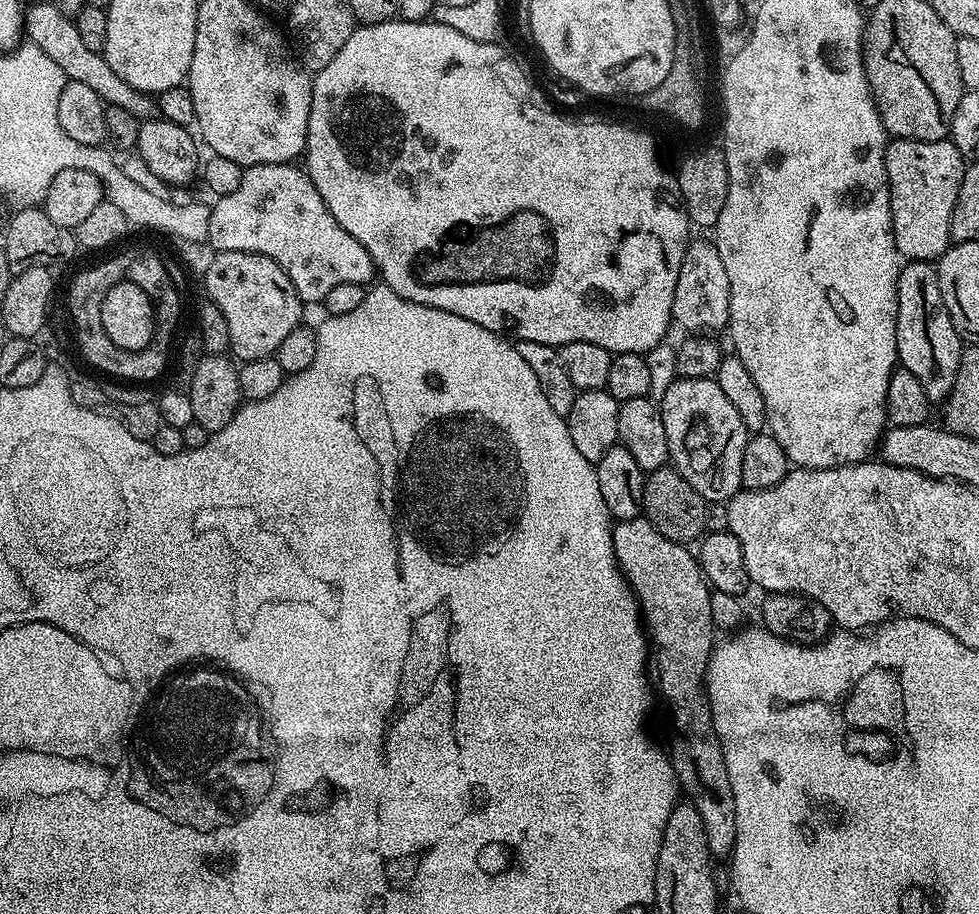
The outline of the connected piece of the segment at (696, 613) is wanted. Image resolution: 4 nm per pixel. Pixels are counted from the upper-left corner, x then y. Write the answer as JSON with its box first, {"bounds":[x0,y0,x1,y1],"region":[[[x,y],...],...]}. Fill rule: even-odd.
{"bounds":[612,518,736,858],"region":[[[637,518],[619,521],[612,529],[612,545],[624,579],[627,580],[640,606],[642,623],[646,629],[647,639],[650,641],[648,670],[651,683],[659,699],[661,696],[672,707],[672,720],[676,723],[677,734],[680,735],[672,740],[672,752],[670,748],[672,771],[676,774],[676,783],[682,789],[683,795],[684,792],[688,795],[685,797],[695,806],[698,814],[702,814],[709,853],[716,858],[731,857],[732,850],[736,847],[736,807],[730,778],[726,774],[720,735],[714,730],[706,691],[706,673],[714,647],[714,639],[712,640],[714,629],[710,614],[710,598],[713,589],[708,579],[704,577],[699,559],[693,553],[691,556],[685,545],[670,542],[670,538],[658,534],[658,530],[654,530],[649,520]]]}

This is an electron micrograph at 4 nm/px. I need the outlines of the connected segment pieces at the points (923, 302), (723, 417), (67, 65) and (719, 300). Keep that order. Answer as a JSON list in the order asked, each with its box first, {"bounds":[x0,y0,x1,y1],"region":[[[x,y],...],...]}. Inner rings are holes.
[{"bounds":[896,260,962,402],"region":[[[927,260],[905,263],[896,283],[896,297],[896,354],[899,367],[910,370],[910,374],[922,382],[922,390],[926,390],[926,398],[930,402],[943,402],[947,400],[958,374],[962,341],[956,333],[954,322],[950,322],[946,302],[942,302],[935,267]]]},{"bounds":[658,377,750,502],"region":[[[686,377],[684,379],[677,378],[668,390],[665,396],[658,402],[660,413],[662,414],[662,426],[666,426],[666,442],[668,443],[668,455],[671,463],[677,472],[682,474],[682,478],[686,478],[686,482],[690,482],[690,486],[694,486],[694,490],[706,502],[727,502],[741,491],[742,488],[742,454],[746,454],[746,442],[750,435],[747,426],[742,422],[738,410],[734,410],[734,405],[726,398],[726,394],[722,394],[722,386],[718,386],[715,379],[706,377]]]},{"bounds":[25,2,156,120],"region":[[[40,2],[25,11],[25,35],[29,43],[38,46],[44,54],[49,55],[68,80],[85,83],[94,93],[104,100],[105,105],[119,106],[141,120],[153,117],[156,112],[155,99],[130,86],[124,79],[114,73],[113,68],[105,59],[103,53],[87,49],[79,37],[77,26],[73,19],[68,18],[59,10],[57,3]]]},{"bounds":[672,239,729,332],"region":[[[691,239],[687,250],[684,251],[682,265],[679,271],[677,285],[674,290],[672,303],[672,319],[678,325],[688,329],[688,332],[712,332],[708,330],[725,329],[729,318],[729,279],[726,275],[726,266],[722,263],[717,246],[713,241]]]}]

